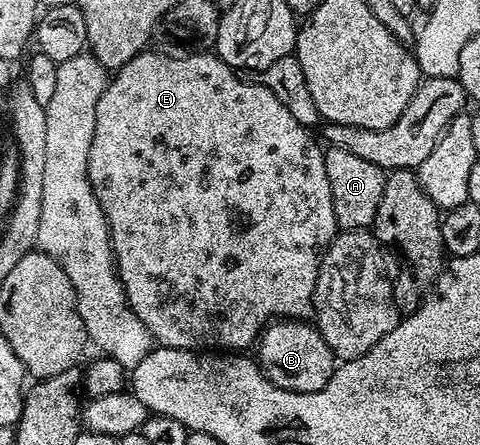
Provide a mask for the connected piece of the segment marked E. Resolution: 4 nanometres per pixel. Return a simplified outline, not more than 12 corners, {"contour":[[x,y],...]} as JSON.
{"contour":[[212,51],[98,99],[90,187],[157,346],[313,316],[324,149]]}

